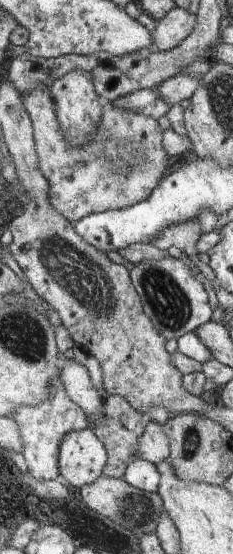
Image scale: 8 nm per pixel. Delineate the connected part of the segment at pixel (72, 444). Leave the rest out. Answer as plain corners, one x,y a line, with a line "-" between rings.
91,426
69,433
66,440
61,440
58,464
68,487
80,490
96,483
104,474
108,450

